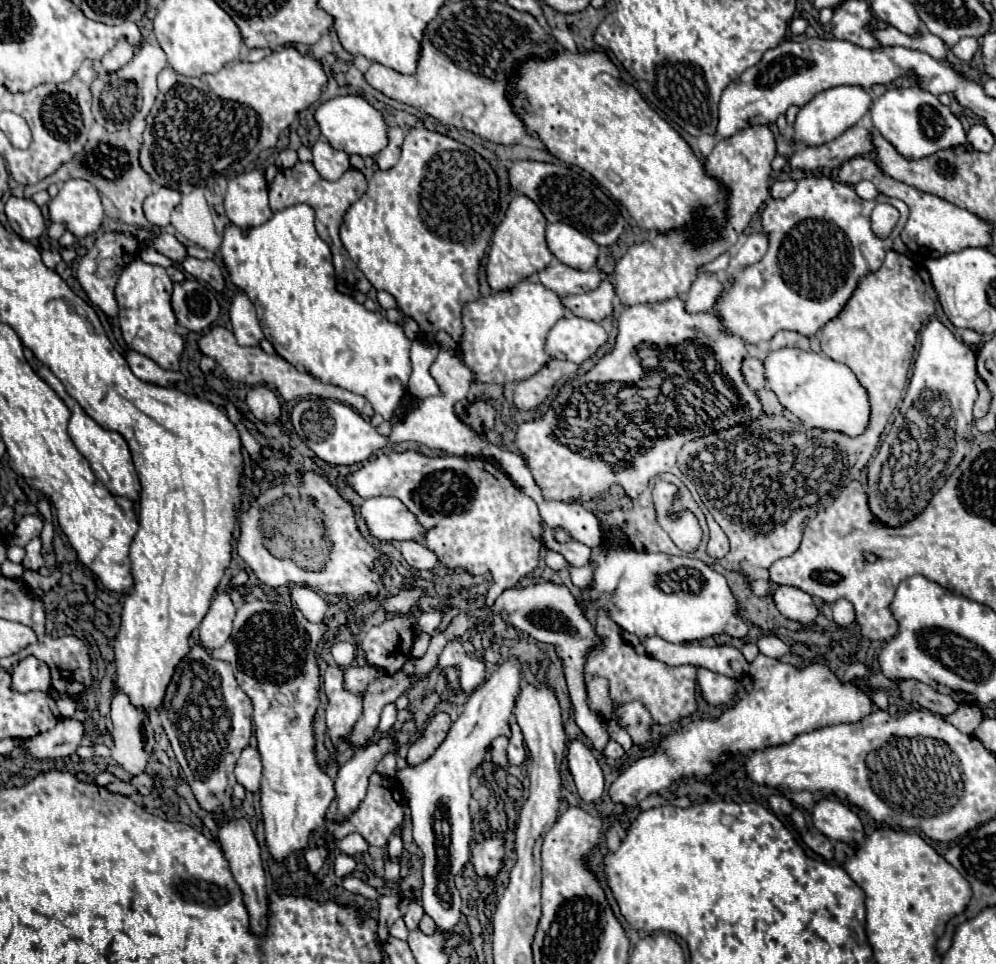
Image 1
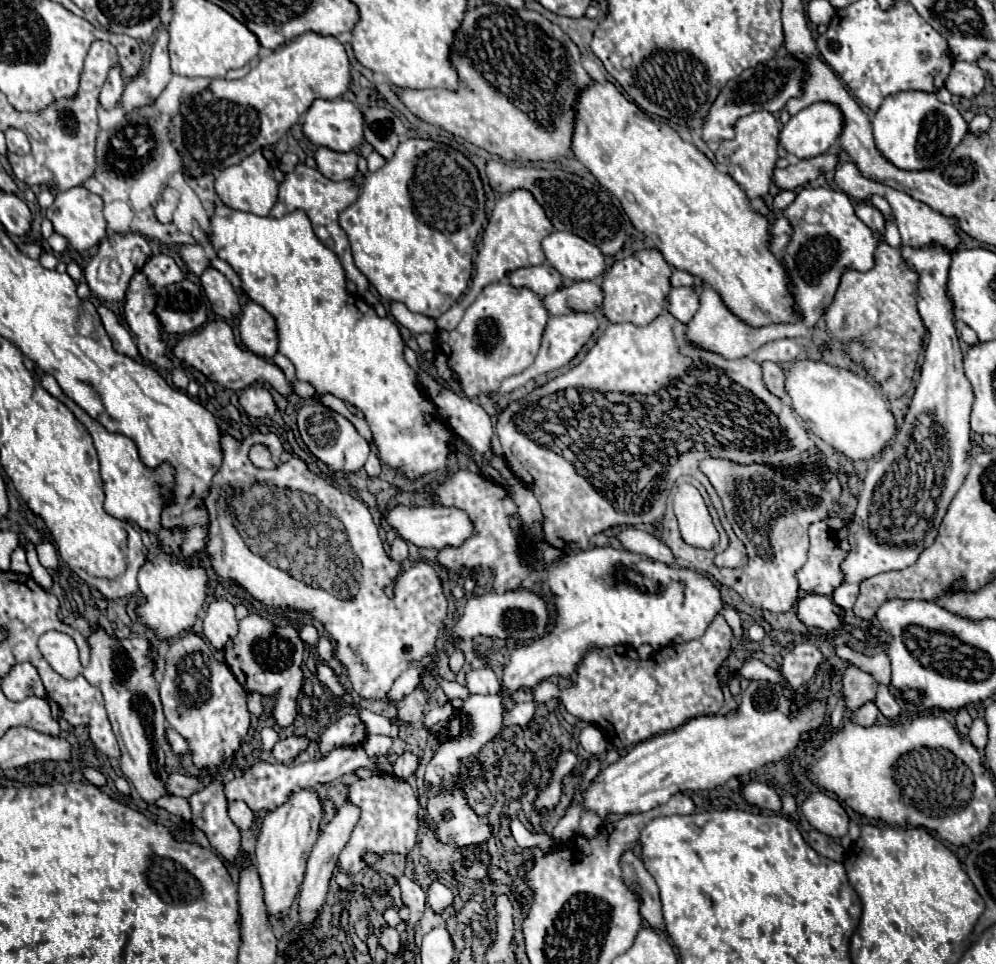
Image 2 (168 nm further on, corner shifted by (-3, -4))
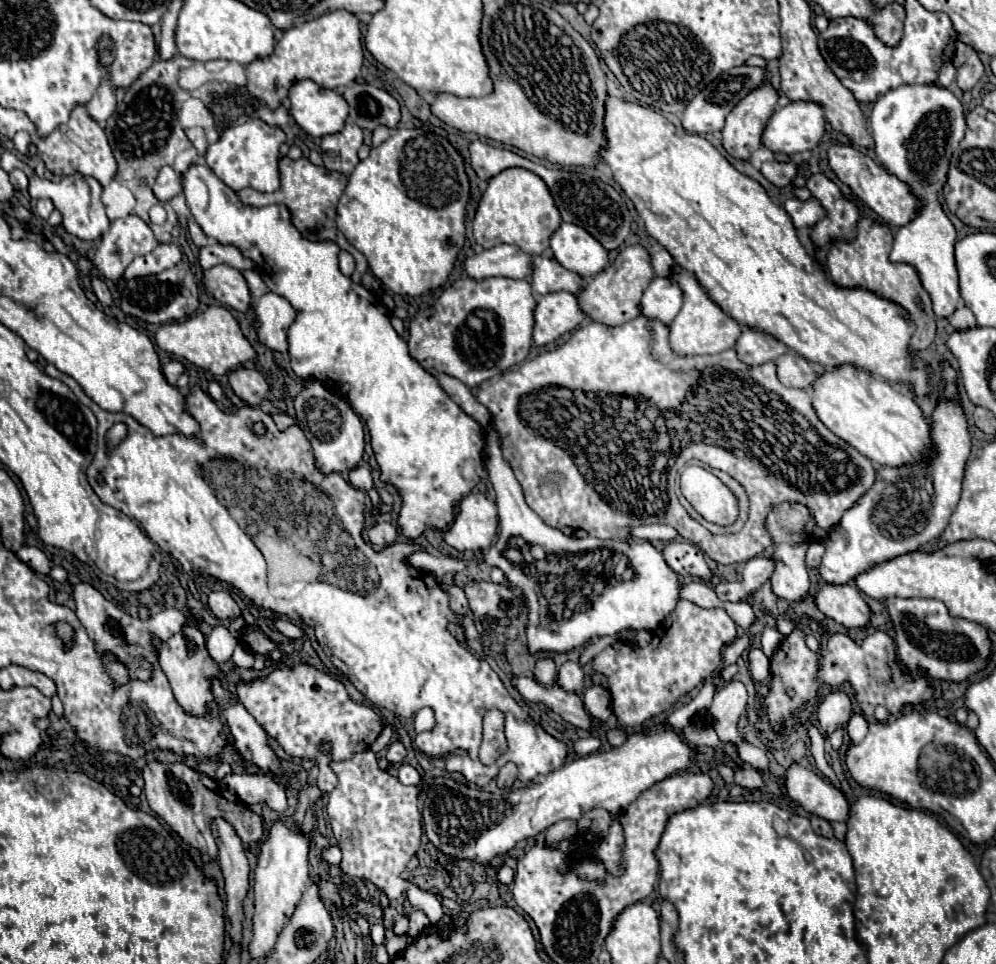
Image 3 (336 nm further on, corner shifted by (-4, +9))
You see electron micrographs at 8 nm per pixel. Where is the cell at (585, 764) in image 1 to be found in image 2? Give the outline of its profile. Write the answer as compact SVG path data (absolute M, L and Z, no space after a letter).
M586 810L580 820L580 834L586 838L592 838L592 836L596 836L600 824L602 824L602 820L598 818L598 814L594 814L592 810Z

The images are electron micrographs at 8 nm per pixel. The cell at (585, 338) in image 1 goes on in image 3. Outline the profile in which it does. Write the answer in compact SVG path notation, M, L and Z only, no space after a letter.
M555 291L543 295L535 309L533 309L533 341L535 345L547 345L563 337L565 333L571 333L571 329L579 327L579 323L585 319L583 313L579 313L577 297L567 291Z

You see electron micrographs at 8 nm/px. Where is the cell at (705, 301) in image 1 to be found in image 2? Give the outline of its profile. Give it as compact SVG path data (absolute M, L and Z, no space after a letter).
M688 286L688 288L672 288L668 294L668 312L672 312L680 322L688 324L700 306L700 288Z

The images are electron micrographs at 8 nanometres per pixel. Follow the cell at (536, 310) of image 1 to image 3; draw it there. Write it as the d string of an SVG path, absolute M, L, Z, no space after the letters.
M459 277L443 289L441 297L429 309L429 317L427 309L419 309L415 317L409 319L409 355L431 375L445 373L449 377L463 381L467 387L481 385L483 381L527 359L531 347L531 331L534 327L535 305L531 284L526 279L491 277L483 281L471 281L471 277Z

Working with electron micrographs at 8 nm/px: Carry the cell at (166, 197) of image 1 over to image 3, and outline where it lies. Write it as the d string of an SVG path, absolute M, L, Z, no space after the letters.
M161 167L153 185L153 193L159 201L169 201L171 197L175 197L181 191L181 181L179 175L171 169L171 167Z

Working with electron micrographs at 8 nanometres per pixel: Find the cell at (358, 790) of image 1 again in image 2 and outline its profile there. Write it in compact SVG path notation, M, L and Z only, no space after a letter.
M346 800L338 812L334 814L334 818L326 824L326 828L320 832L314 848L312 848L312 854L308 858L308 868L306 868L306 876L304 876L304 884L302 884L302 892L300 892L300 932L306 934L306 926L310 922L314 922L314 918L318 916L318 910L320 906L326 902L326 892L328 892L328 884L330 884L330 878L332 878L332 872L336 868L336 862L338 862L338 854L340 850L346 846L356 822L360 818L360 808L356 804L352 804L350 800Z

